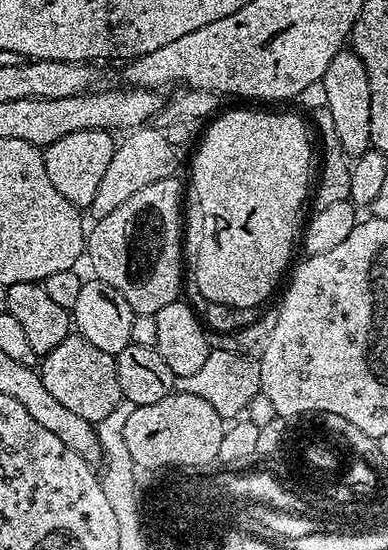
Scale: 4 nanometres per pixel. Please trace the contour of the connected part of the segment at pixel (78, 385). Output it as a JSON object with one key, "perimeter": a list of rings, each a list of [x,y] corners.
{"perimeter":[[[76,333],[70,334],[40,360],[39,374],[47,393],[63,402],[81,418],[90,421],[107,417],[123,398],[116,358],[103,353],[103,349],[95,349],[95,345]]]}

